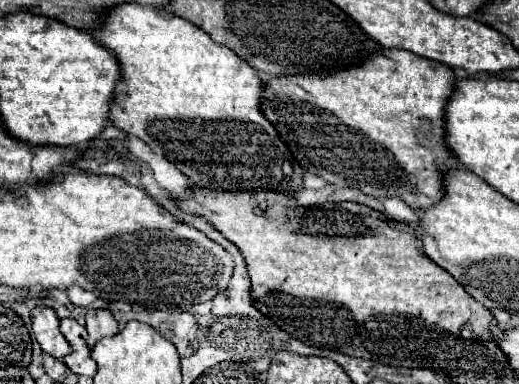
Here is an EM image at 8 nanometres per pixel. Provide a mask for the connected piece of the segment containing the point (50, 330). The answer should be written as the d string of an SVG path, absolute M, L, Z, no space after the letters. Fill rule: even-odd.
M35 307L31 311L33 333L41 349L55 359L63 359L69 353L69 343L59 331L59 317L51 307Z

